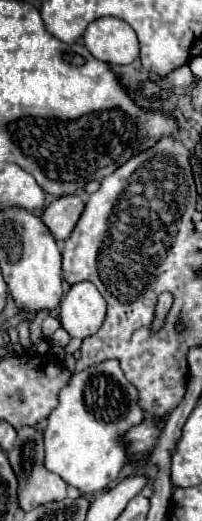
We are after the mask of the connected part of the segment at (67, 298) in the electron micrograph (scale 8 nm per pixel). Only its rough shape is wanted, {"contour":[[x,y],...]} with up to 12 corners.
{"contour":[[82,281],[60,303],[70,337],[94,335],[106,317],[100,291]]}

